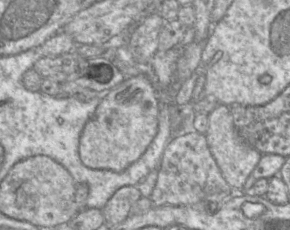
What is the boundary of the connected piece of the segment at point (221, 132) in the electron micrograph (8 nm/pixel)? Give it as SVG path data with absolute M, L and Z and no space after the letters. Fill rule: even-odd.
M219 104L208 114L208 129L205 133L209 150L216 161L224 179L233 188L233 192L241 193L244 184L254 170L262 155L249 146L235 128L230 107Z

